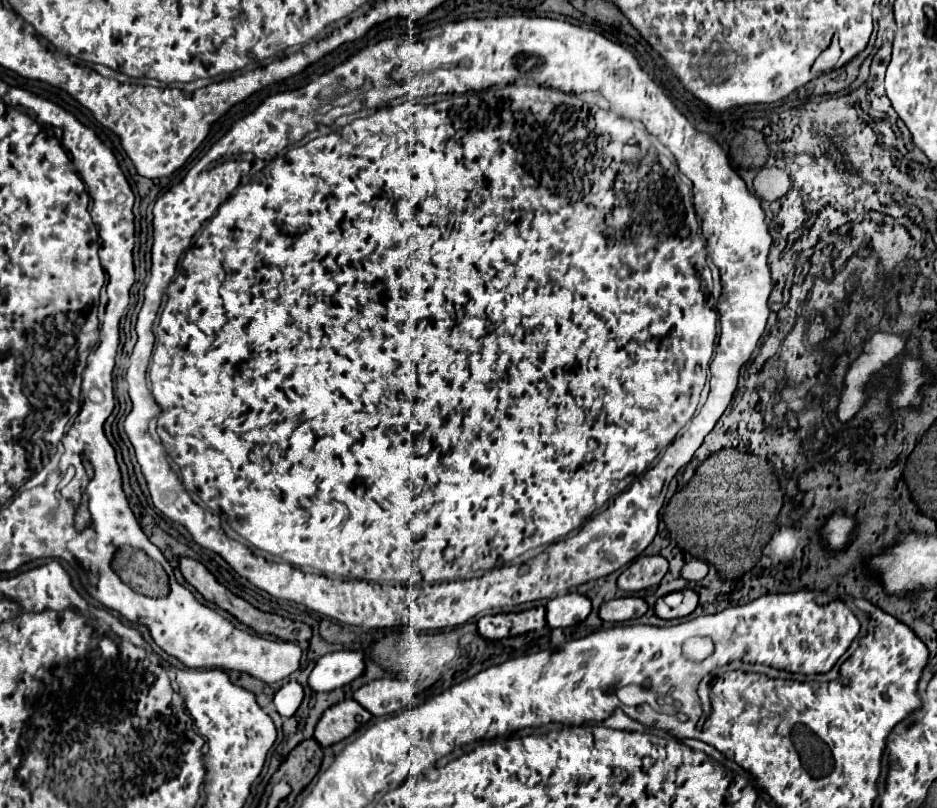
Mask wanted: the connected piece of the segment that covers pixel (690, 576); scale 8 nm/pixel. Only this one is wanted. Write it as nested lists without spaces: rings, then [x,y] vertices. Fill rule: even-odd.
[[[692,560],[688,562],[688,566],[682,568],[682,576],[687,581],[700,581],[702,580],[709,571],[709,566],[702,560]]]

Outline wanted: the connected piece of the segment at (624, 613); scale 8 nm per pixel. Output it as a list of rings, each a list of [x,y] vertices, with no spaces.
[[[626,596],[626,598],[618,598],[618,600],[610,600],[600,608],[600,618],[606,622],[624,622],[624,620],[632,620],[632,618],[640,618],[644,616],[648,610],[648,604],[644,598],[634,598],[634,596]]]

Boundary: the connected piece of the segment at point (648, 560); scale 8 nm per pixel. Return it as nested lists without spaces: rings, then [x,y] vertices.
[[[640,556],[618,576],[618,588],[626,592],[644,590],[656,586],[666,572],[668,560],[664,556]]]

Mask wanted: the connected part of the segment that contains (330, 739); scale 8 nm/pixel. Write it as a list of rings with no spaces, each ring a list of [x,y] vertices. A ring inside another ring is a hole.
[[[342,700],[342,702],[330,706],[322,714],[322,718],[320,718],[318,726],[316,726],[314,738],[324,748],[332,746],[332,744],[352,736],[370,718],[372,718],[372,714],[366,708],[362,708],[358,702]]]

